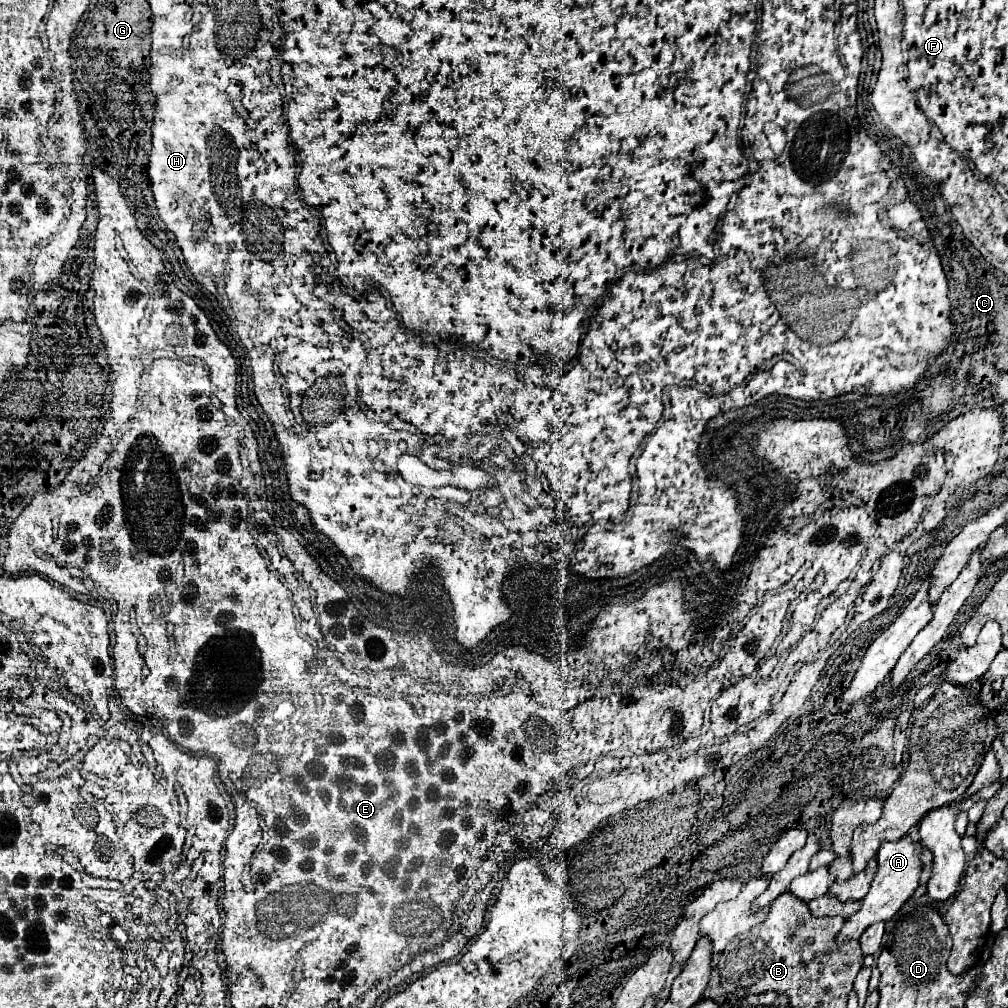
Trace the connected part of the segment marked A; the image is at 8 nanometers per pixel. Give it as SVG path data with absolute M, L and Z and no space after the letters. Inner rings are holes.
M911 836L901 838L897 842L881 842L881 848L877 852L877 872L875 872L875 880L871 882L871 888L867 892L867 896L861 900L861 908L845 920L839 936L835 938L837 944L841 946L847 940L859 940L859 936L863 934L863 930L867 926L871 926L873 922L885 922L889 918L895 916L895 912L907 902L907 898L915 892L915 888L919 886L919 874L921 874L921 860L919 860L919 850L915 848L915 842Z

